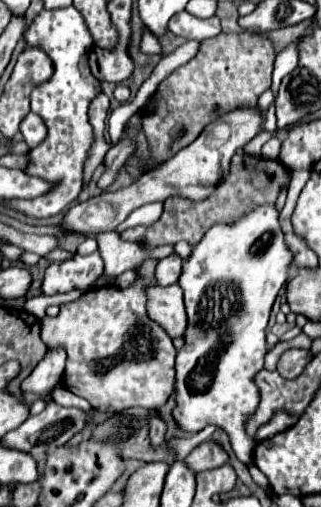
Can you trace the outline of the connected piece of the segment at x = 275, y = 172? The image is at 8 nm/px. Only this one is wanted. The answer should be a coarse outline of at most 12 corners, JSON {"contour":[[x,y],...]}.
{"contour":[[232,157],[230,173],[204,201],[168,197],[150,227],[122,239],[152,245],[200,243],[274,203],[290,173],[280,161]]}

